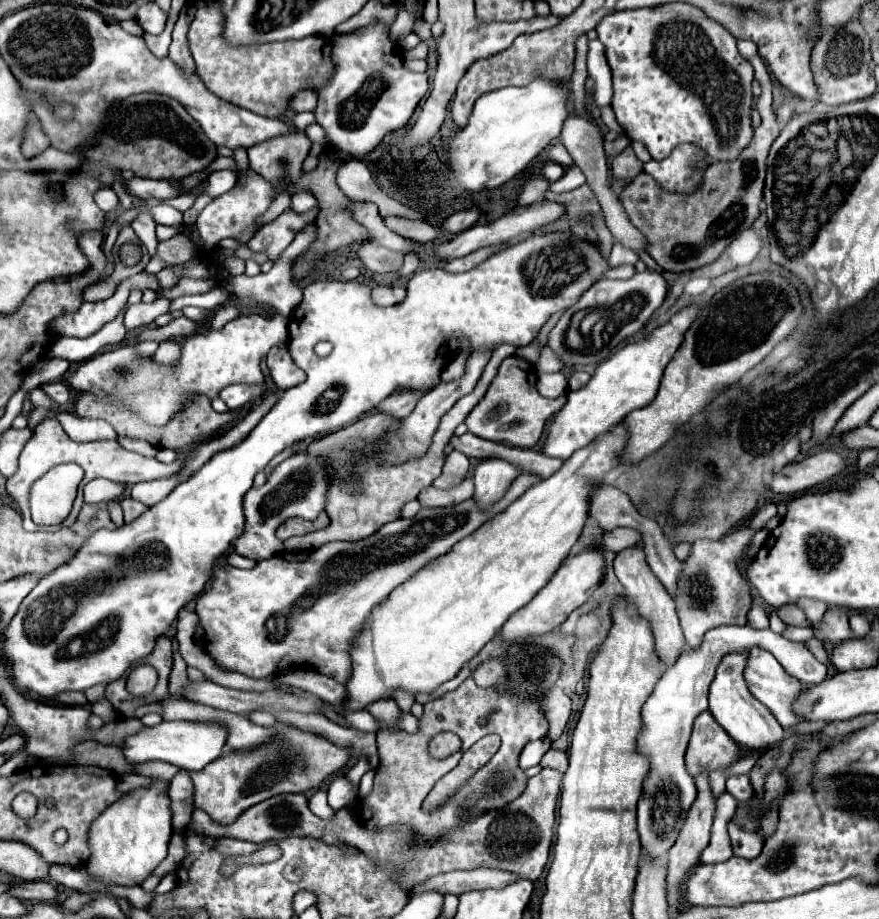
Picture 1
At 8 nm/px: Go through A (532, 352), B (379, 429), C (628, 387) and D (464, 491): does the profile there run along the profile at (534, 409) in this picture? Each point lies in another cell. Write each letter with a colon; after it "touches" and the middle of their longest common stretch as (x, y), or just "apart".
A: touches (524, 360)
B: touches (489, 385)
C: touches (562, 406)
D: apart

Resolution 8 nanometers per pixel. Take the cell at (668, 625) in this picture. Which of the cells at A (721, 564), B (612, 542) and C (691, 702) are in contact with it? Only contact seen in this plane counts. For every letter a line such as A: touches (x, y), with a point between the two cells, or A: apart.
A: touches (679, 623)
B: touches (629, 547)
C: touches (676, 660)

